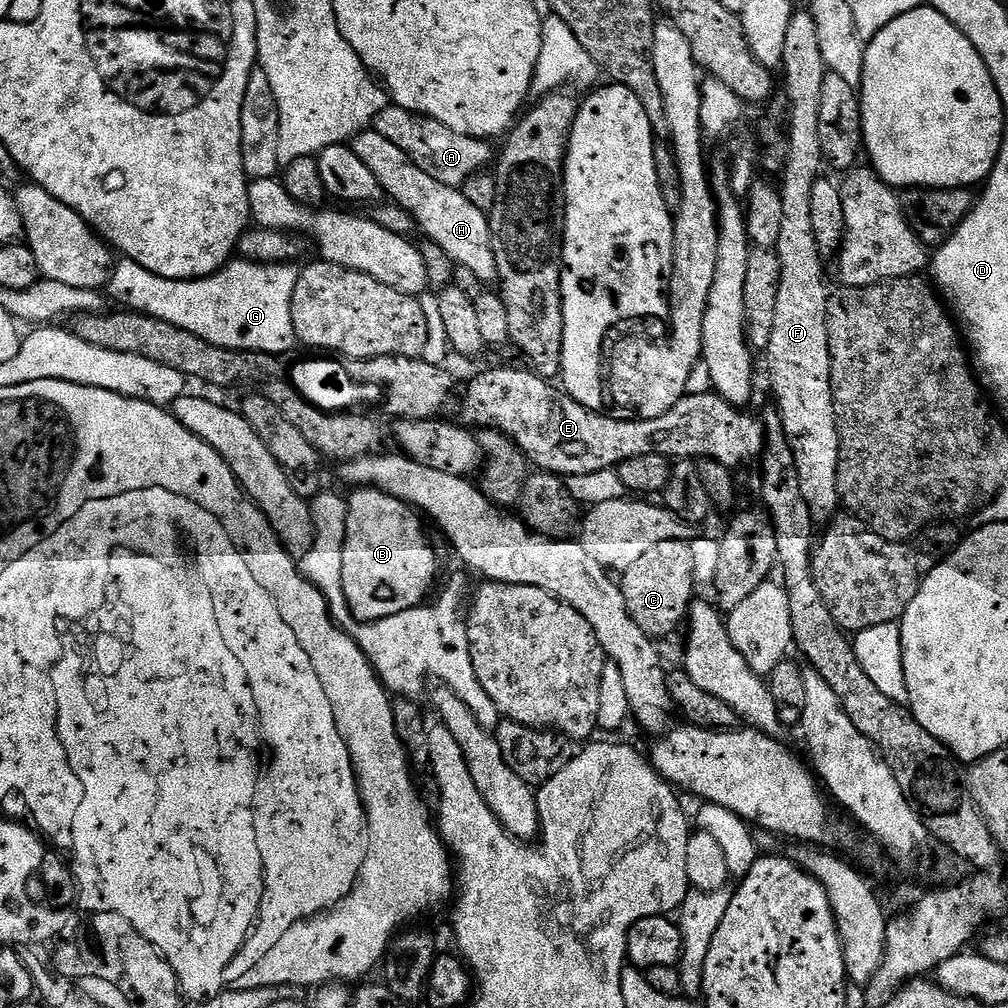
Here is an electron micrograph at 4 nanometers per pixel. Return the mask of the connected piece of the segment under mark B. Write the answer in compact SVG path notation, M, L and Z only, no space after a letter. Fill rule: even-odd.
M373 487L358 488L351 494L353 496L349 495L346 500L348 506L348 513L346 514L346 542L342 550L342 590L346 590L346 602L350 606L350 610L359 620L381 620L382 618L390 618L390 614L402 614L402 610L421 607L429 599L428 591L431 590L432 579L436 576L436 552L428 545L428 536L424 533L423 526L420 525L421 517L409 505L402 503L398 498L394 498L385 492L379 492Z

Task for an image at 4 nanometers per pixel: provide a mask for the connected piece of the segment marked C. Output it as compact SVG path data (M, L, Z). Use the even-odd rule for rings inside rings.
M687 539L667 540L650 546L629 568L623 569L619 577L620 593L626 602L630 618L634 618L638 630L653 638L668 636L676 627L685 623L692 607L694 593L698 588L694 578L693 561Z

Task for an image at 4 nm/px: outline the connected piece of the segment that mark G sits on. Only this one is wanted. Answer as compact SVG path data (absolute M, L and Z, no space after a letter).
M120 258L108 277L106 296L109 301L117 300L121 309L170 322L170 326L190 330L190 334L198 334L198 338L214 346L239 352L291 353L298 344L290 314L295 279L244 280L242 273L227 271L200 280L171 280L150 274L138 262Z

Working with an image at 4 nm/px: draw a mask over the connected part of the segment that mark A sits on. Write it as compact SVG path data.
M389 106L378 114L374 131L382 134L382 138L394 142L398 150L402 150L418 166L418 170L426 170L430 178L438 182L446 182L446 186L460 188L476 172L485 171L493 163L494 148L487 140L476 140L466 134L458 134L458 130L450 130L450 126L442 126L442 122L431 120L429 116L419 116L405 108Z

